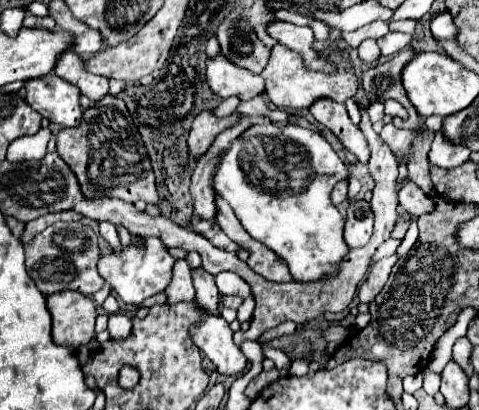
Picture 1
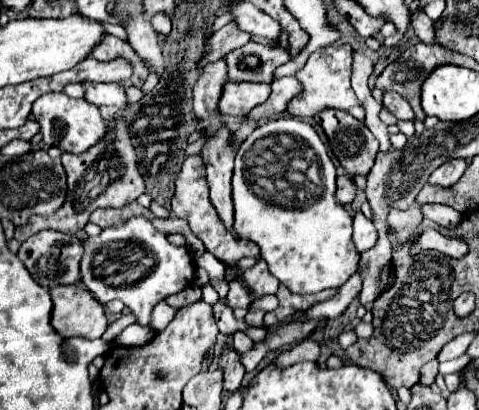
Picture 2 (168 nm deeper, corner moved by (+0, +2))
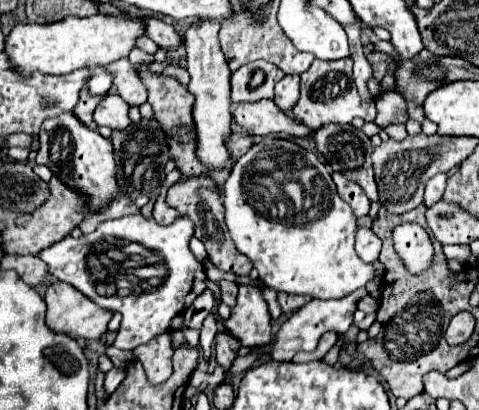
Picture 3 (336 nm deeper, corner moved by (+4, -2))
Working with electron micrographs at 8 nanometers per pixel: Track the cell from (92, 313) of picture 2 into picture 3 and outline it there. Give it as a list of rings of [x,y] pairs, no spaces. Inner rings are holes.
[[[53,282],[47,288],[45,302],[47,302],[47,326],[53,332],[61,332],[73,338],[99,340],[111,320],[111,310],[99,308],[95,302],[89,302],[89,298],[85,298],[85,294],[81,294],[77,288],[63,284],[63,282]]]

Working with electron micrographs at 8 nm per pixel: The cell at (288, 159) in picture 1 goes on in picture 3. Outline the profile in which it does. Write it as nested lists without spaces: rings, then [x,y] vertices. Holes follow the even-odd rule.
[[[265,138],[253,144],[231,170],[223,190],[225,224],[241,254],[245,254],[259,270],[259,280],[277,292],[307,294],[313,298],[341,298],[353,290],[365,286],[375,274],[383,274],[379,262],[365,264],[355,254],[355,228],[357,218],[353,216],[347,202],[343,202],[335,190],[329,170],[319,158],[301,148],[299,144],[285,138]]]

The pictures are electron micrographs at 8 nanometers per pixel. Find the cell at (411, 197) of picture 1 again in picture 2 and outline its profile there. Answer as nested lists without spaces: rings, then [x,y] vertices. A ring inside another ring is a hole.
[[[427,204],[427,206],[423,206],[423,216],[433,220],[435,224],[439,224],[441,228],[447,228],[447,230],[457,228],[463,220],[461,212],[449,208],[445,204]]]

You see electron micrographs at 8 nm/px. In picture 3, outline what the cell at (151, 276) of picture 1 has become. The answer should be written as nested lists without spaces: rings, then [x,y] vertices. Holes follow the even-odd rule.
[[[133,214],[119,220],[107,220],[95,232],[81,238],[67,236],[43,250],[39,258],[49,266],[50,275],[75,286],[97,306],[121,312],[122,320],[113,346],[119,350],[135,350],[139,344],[167,332],[171,318],[187,310],[205,290],[207,276],[203,264],[189,250],[191,236],[193,222],[185,216],[179,216],[169,226],[159,226],[153,218]],[[111,256],[115,256],[115,260]],[[125,262],[155,264],[127,268]],[[127,270],[133,270],[133,274],[127,276]]]

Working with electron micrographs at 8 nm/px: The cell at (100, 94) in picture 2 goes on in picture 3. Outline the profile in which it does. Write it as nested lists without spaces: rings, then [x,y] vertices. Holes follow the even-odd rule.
[[[107,94],[95,108],[93,118],[97,126],[109,126],[115,130],[123,130],[123,126],[131,124],[127,110],[129,110],[129,104],[125,104],[119,94]]]

